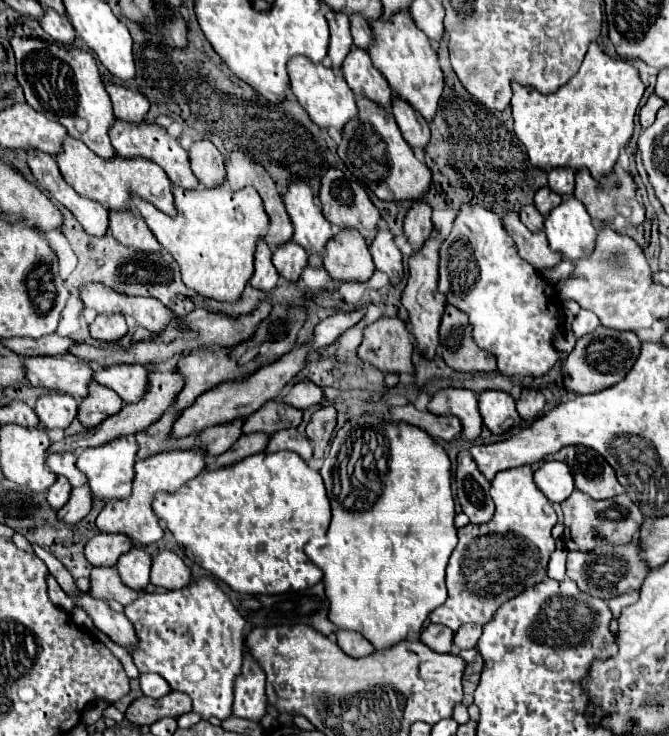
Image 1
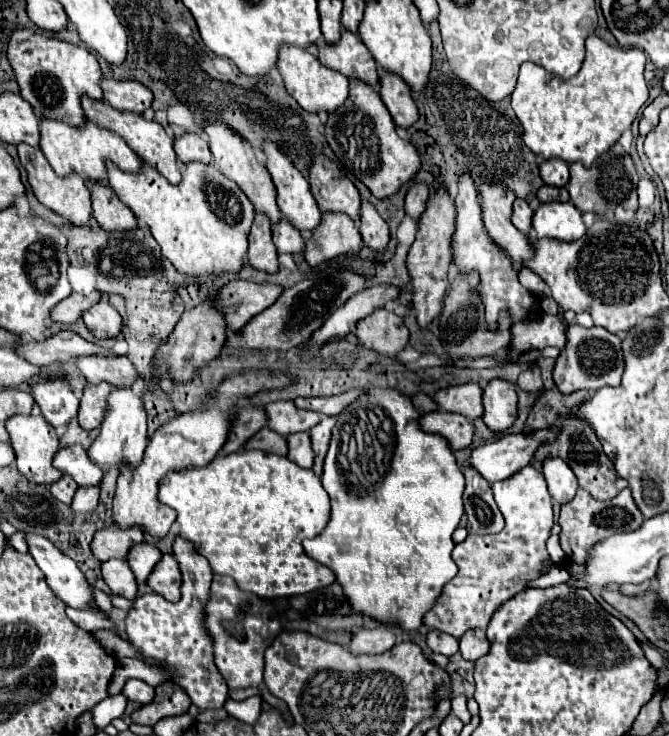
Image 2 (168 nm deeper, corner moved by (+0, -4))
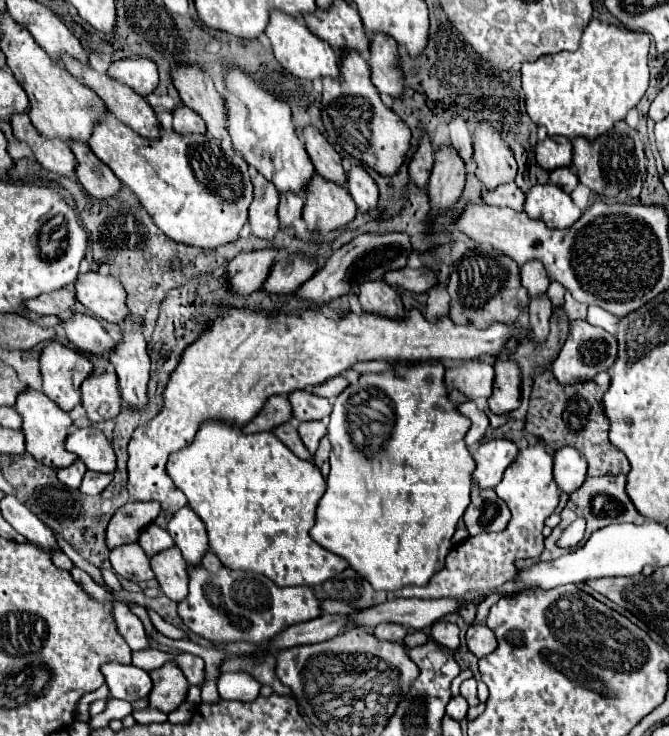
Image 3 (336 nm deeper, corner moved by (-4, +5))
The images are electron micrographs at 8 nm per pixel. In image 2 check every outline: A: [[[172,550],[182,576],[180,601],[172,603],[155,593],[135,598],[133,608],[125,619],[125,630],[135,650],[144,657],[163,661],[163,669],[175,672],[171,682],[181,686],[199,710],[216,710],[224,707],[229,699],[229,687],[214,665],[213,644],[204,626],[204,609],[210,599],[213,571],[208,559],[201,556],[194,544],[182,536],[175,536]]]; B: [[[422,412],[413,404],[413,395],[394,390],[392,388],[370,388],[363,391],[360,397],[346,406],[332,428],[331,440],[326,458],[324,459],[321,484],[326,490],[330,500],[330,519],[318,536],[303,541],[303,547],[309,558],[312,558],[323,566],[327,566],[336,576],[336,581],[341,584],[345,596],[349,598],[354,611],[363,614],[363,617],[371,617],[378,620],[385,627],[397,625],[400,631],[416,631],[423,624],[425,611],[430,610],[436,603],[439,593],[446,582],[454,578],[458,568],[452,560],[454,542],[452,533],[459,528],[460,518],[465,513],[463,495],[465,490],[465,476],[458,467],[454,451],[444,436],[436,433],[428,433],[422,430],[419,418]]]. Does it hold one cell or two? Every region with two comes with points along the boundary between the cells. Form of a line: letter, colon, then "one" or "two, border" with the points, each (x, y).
A: one
B: one

